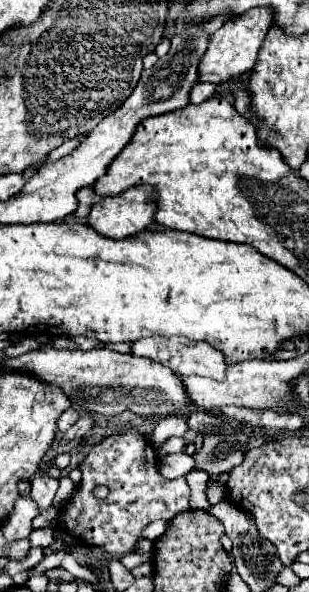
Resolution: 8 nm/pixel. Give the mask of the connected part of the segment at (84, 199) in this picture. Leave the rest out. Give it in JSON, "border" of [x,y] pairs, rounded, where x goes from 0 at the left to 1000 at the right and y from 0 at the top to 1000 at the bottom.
{"border":[[[262,318],[256,324],[249,324],[249,338],[256,338],[256,351],[243,355],[243,368],[249,372],[275,372],[282,368],[282,361],[288,361],[288,355],[294,355],[294,348],[307,345],[307,324],[294,321],[294,318]]]}

